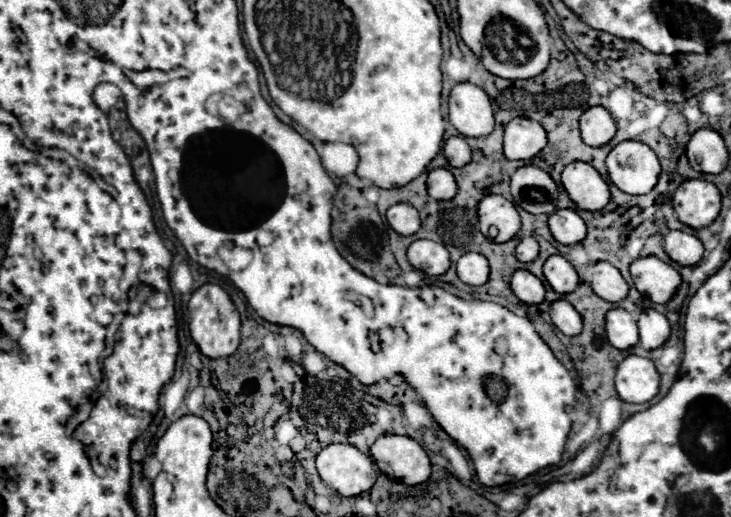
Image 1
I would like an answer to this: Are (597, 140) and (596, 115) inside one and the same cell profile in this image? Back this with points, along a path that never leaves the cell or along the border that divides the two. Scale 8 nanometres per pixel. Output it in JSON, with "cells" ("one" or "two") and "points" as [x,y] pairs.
{"cells":"one","points":[[598,128]]}

